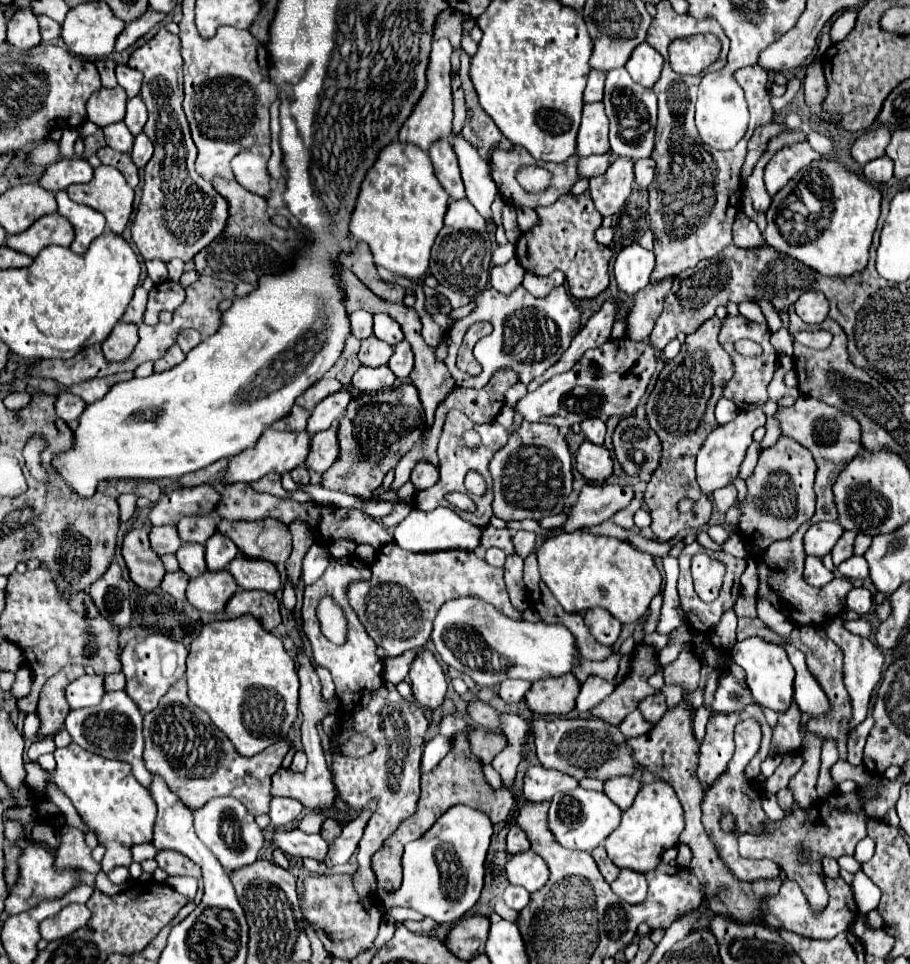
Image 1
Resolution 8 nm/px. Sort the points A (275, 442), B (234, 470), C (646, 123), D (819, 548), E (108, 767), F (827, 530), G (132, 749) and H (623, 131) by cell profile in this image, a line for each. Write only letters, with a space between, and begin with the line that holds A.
A B
C H
D F
E
G

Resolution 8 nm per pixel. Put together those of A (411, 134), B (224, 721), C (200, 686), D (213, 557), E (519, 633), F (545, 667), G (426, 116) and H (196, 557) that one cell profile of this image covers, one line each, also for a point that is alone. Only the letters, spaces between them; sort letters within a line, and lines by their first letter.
A G
B C
D
E F
H

